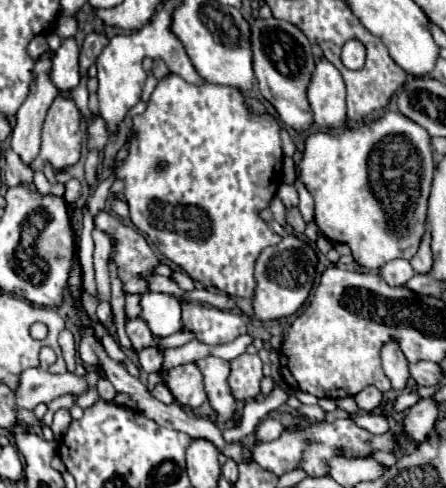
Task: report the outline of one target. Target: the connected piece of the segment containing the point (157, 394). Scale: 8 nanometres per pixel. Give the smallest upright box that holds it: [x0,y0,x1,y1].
[152,382,176,404]

